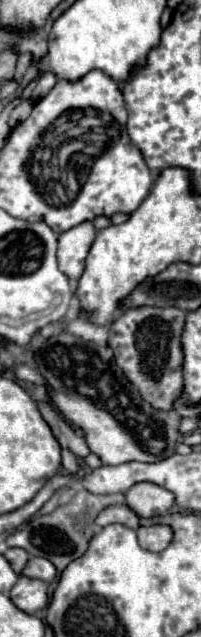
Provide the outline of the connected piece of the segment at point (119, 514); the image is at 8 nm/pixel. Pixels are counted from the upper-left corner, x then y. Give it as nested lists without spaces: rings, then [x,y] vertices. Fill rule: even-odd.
[[[108,506],[106,510],[100,512],[96,518],[98,526],[108,526],[108,524],[124,524],[128,528],[138,528],[138,516],[128,508],[128,506]]]

